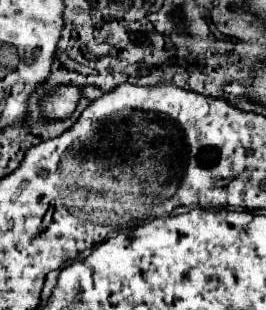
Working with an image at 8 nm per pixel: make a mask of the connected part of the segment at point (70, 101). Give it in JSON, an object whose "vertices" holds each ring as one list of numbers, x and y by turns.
{"vertices":[[64,85,56,89,54,95,42,101,42,113,48,119,64,119,76,109,78,99,80,99,80,89,72,85]]}

